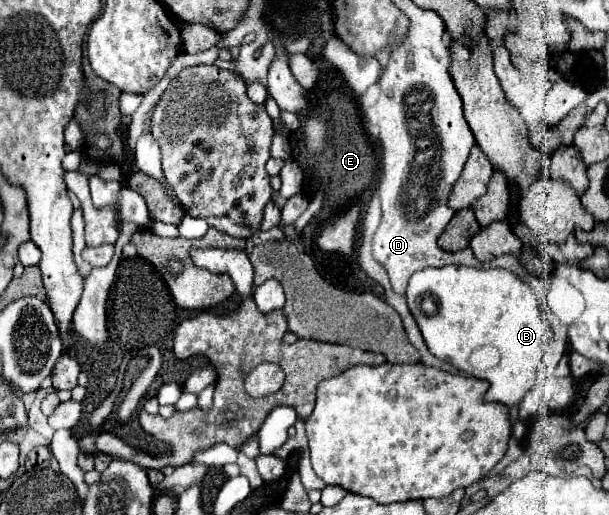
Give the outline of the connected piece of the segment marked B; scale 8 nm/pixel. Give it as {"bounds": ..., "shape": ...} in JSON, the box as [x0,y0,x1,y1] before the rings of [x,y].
{"bounds":[406,265,567,409],"shape":[[[466,265],[426,267],[410,277],[406,299],[428,349],[438,359],[452,363],[468,375],[490,381],[492,389],[486,399],[512,409],[534,385],[538,365],[544,365],[548,361],[546,357],[552,357],[557,365],[567,351],[567,332],[564,353],[560,353],[558,341],[554,341],[554,329],[549,323],[549,308],[543,308],[543,297],[549,292],[552,277],[542,276],[540,279],[544,279],[544,285],[534,287],[508,269],[476,269]]]}

